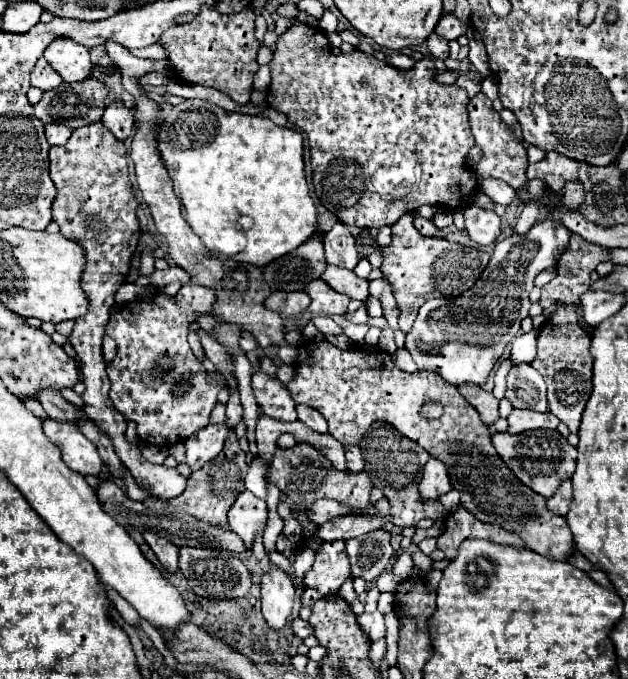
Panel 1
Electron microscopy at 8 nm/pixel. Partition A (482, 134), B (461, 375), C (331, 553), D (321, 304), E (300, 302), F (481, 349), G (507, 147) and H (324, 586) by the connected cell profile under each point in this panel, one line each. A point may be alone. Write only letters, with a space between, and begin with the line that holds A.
A G
B F
C H
D
E

